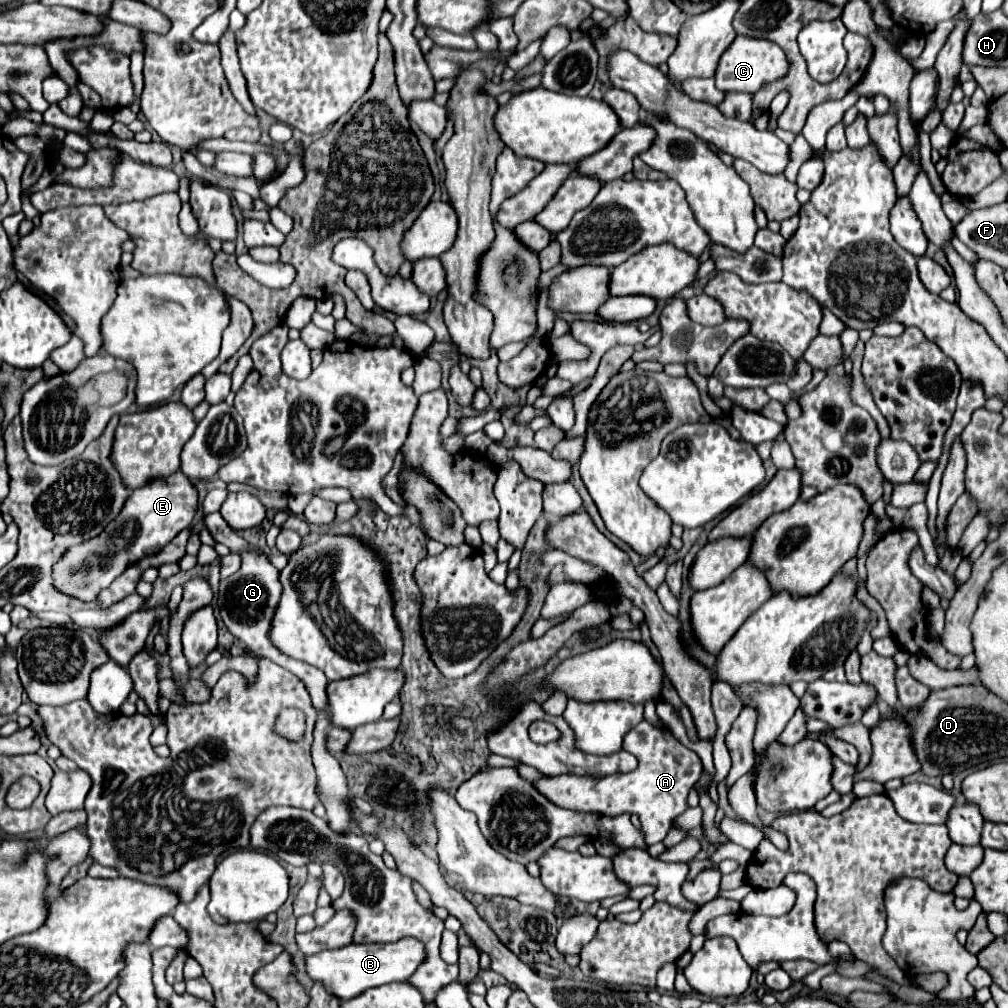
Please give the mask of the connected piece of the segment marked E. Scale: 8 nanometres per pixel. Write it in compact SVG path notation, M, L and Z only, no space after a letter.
M182 472L152 480L144 488L132 490L120 514L98 536L68 548L68 552L54 562L52 578L56 590L84 602L94 602L96 596L128 568L128 564L136 564L136 560L160 552L160 548L164 548L178 532L188 528L196 508L198 492Z

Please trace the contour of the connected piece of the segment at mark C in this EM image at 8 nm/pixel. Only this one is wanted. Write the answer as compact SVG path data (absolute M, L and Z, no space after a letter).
M736 36L734 44L722 54L714 80L716 80L716 88L720 88L722 92L756 94L764 84L784 78L788 70L790 70L790 60L788 56L784 56L784 50L778 44L772 44L770 40L760 40L760 38Z

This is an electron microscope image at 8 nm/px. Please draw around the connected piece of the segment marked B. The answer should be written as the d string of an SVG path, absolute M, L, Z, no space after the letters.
M412 936L388 944L352 943L340 950L326 950L322 954L306 958L308 974L312 976L312 980L320 980L330 994L336 994L340 998L340 1002L346 1002L374 986L390 982L406 982L422 962L424 962L424 946L420 944L420 940Z

